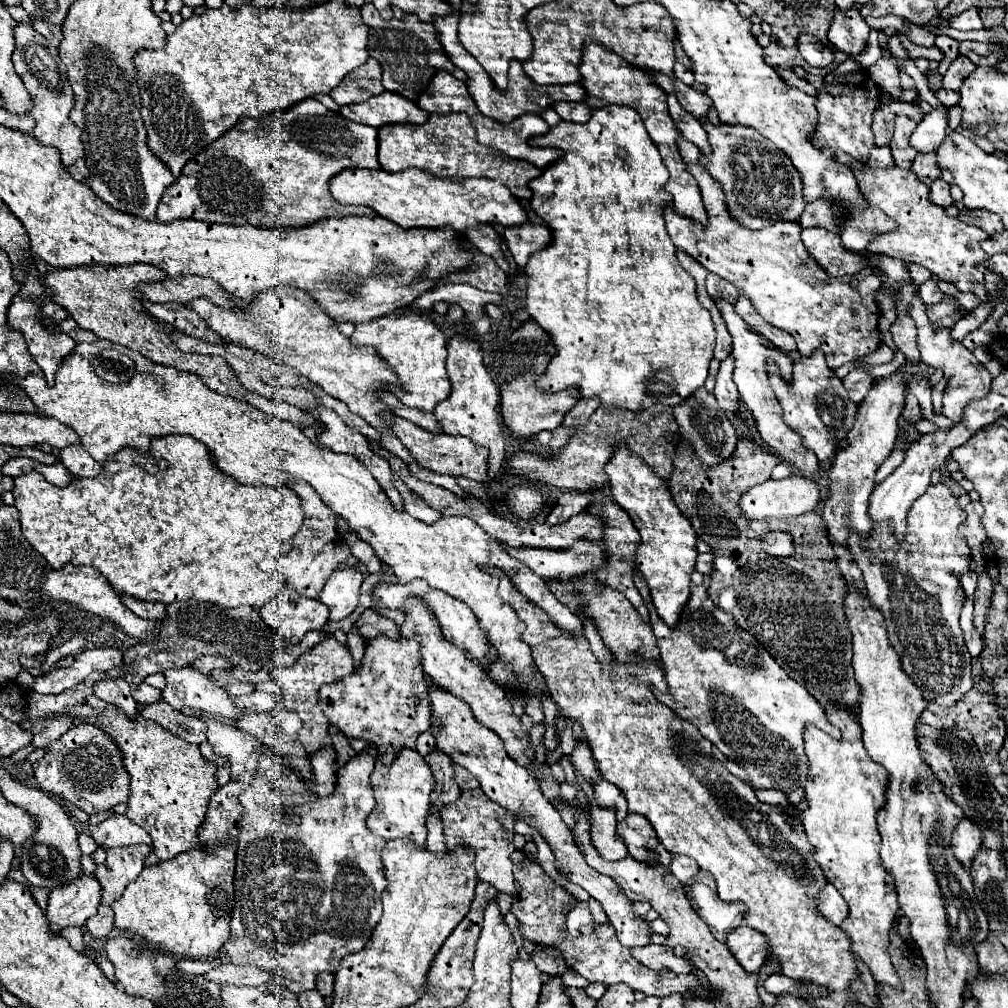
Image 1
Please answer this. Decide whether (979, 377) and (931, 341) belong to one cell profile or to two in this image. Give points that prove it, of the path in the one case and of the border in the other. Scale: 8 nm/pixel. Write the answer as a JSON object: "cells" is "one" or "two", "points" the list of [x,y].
{"cells":"one","points":[[970,373]]}

